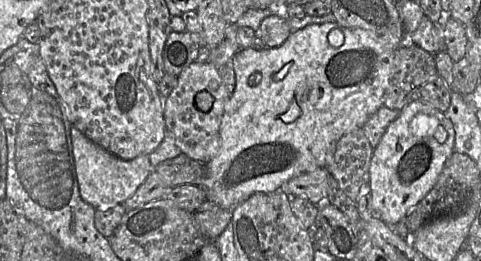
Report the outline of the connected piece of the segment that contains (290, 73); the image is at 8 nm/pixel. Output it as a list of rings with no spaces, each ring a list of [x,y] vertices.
[[[337,22],[310,24],[291,33],[289,38],[279,47],[266,47],[262,50],[253,47],[240,49],[232,58],[236,85],[226,104],[219,131],[219,148],[217,153],[206,164],[206,175],[202,188],[207,200],[226,210],[232,211],[238,204],[256,193],[271,193],[282,187],[288,180],[317,168],[326,168],[333,156],[337,142],[347,133],[362,128],[368,118],[384,105],[387,88],[392,83],[392,63],[395,50],[387,50],[381,38],[374,32],[354,27],[341,26]]]

